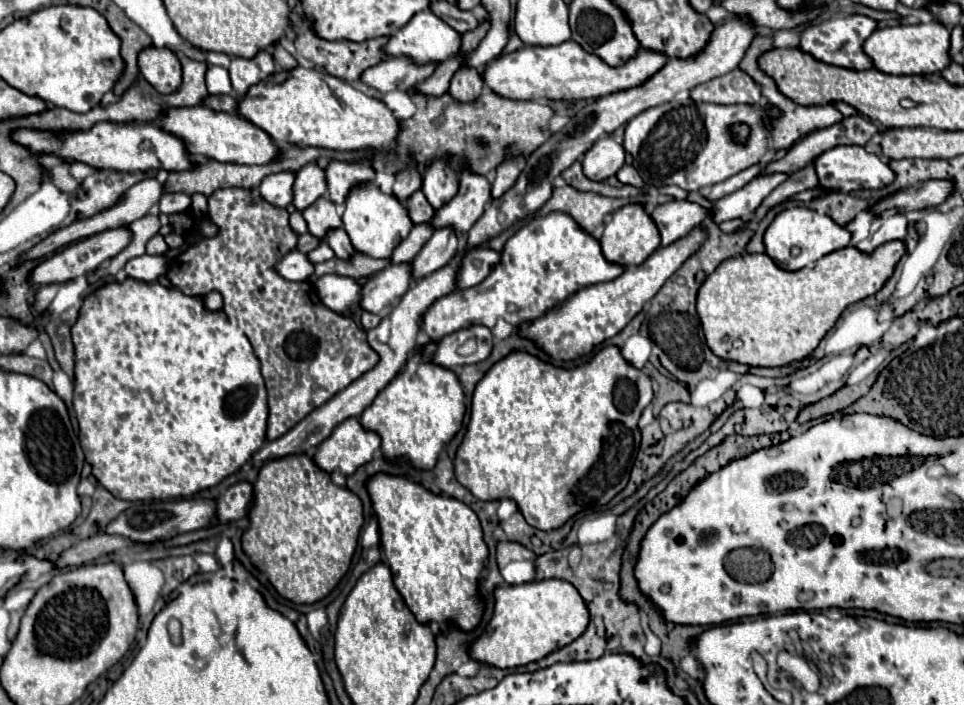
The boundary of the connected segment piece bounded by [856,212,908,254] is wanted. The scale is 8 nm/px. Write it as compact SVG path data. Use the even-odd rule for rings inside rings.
M896 212L888 216L886 220L874 220L870 228L870 236L864 242L858 242L856 248L864 254L872 254L878 246L890 242L890 240L904 240L908 230L908 220L902 212Z

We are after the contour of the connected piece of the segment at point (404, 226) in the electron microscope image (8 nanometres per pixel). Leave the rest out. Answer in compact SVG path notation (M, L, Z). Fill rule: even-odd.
M368 184L364 188L354 188L350 192L350 196L346 198L346 210L342 214L342 222L344 222L342 228L350 236L352 246L360 254L366 254L372 258L390 258L392 250L412 230L412 222L408 218L406 206L400 200L396 200L394 196L380 192L372 184Z

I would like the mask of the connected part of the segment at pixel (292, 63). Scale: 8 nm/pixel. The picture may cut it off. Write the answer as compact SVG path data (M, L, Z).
M280 44L274 46L272 54L274 54L274 62L276 62L278 70L292 70L298 66L298 62L292 58L292 54L288 54Z

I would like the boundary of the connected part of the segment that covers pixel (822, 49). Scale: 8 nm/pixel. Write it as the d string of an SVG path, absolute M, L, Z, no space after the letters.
M852 14L852 16L838 16L832 20L826 20L818 26L806 28L802 38L800 38L800 48L808 54L812 54L816 60L822 60L832 66L840 68L852 68L852 70L870 70L872 60L868 54L864 54L862 44L866 38L876 30L876 20L862 16L862 14Z

